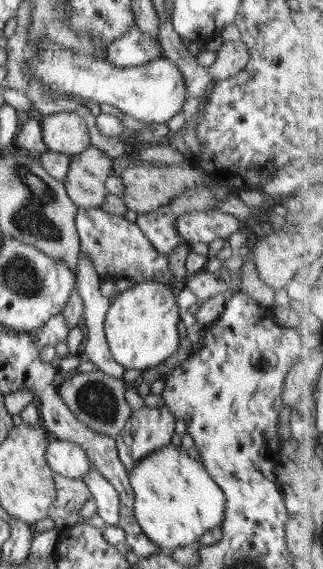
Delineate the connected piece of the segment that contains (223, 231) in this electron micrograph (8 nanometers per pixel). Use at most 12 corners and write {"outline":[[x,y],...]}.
{"outline":[[217,210],[191,211],[176,227],[183,241],[211,244],[238,232],[239,220]]}

